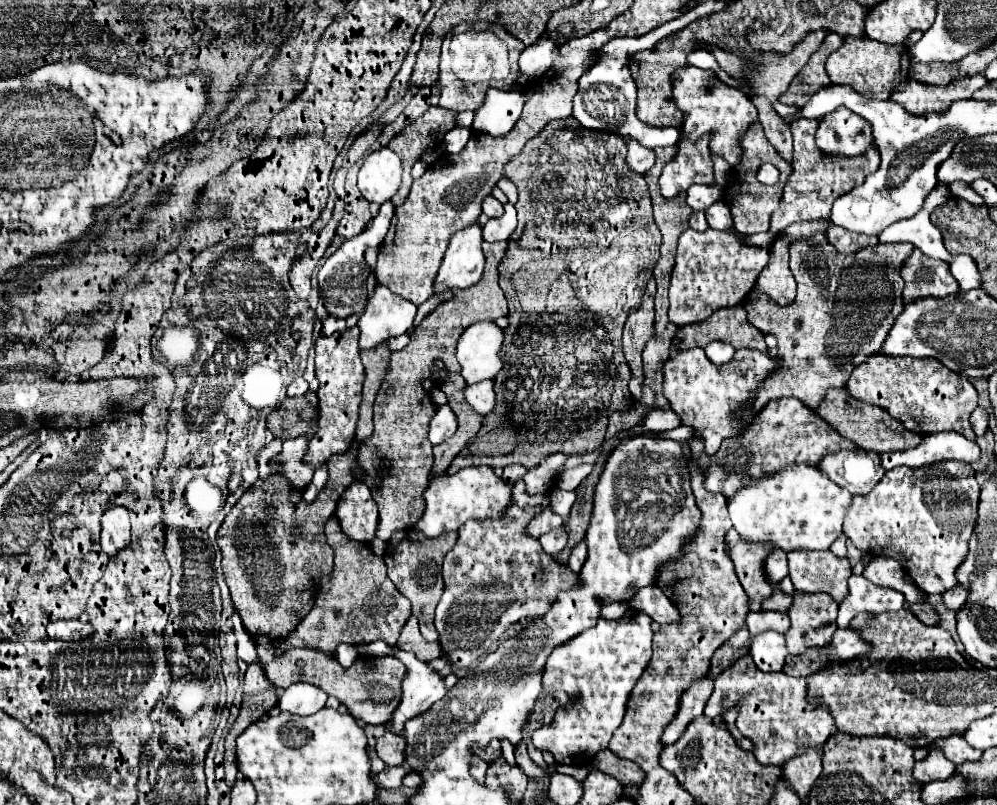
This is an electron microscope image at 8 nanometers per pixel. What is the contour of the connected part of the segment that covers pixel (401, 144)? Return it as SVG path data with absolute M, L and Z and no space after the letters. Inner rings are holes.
M440 106L430 108L422 118L414 120L412 124L408 124L400 134L396 134L388 148L394 150L400 158L402 158L402 166L404 166L404 174L402 174L402 186L396 192L396 196L392 198L392 202L396 206L400 206L406 200L406 194L410 192L410 184L412 184L412 176L410 176L410 168L416 160L420 160L420 154L426 148L440 148L442 146L442 138L444 134L454 128L454 118L456 112L454 110L446 110Z

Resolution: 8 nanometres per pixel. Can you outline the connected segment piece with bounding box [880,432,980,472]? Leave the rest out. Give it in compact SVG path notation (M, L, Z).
M936 432L936 434L928 434L924 442L914 450L904 450L902 454L898 452L880 454L880 458L882 458L882 468L886 472L896 466L920 468L944 460L976 462L980 458L980 446L958 432Z

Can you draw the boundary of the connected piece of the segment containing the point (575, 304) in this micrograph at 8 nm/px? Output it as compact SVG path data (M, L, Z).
M574 118L554 120L534 138L534 158L526 158L526 154L520 154L520 156L514 156L504 166L504 174L518 188L518 202L514 204L516 210L530 212L530 214L534 212L534 220L530 218L530 226L520 226L520 230L512 236L512 242L508 242L506 256L502 258L502 262L498 266L500 288L504 290L504 294L508 298L508 306L514 306L514 302L518 302L518 300L534 300L534 310L510 310L506 316L508 328L504 328L504 342L502 342L502 350L500 350L504 368L500 368L500 372L494 378L496 406L490 414L486 414L482 418L482 430L498 430L500 454L512 454L512 462L520 462L526 468L534 468L540 462L540 458L550 452L564 452L564 454L572 456L572 454L586 454L586 452L596 450L604 440L610 416L614 412L626 412L630 408L628 382L632 378L632 372L630 372L630 366L626 364L626 358L622 352L622 328L628 318L628 312L638 308L638 302L644 296L646 282L652 278L652 268L658 262L662 238L660 238L660 230L652 218L652 200L650 200L648 184L642 174L634 172L628 166L626 156L618 152L620 144L626 144L624 138L618 134L612 134L608 130L582 128Z

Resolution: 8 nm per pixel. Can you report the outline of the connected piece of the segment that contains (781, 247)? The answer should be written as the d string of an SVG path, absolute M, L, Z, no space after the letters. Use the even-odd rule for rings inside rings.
M816 220L816 222L796 222L788 226L784 232L780 232L770 246L770 262L760 272L754 290L748 294L748 300L754 300L762 294L776 300L778 304L786 306L794 302L796 298L796 280L788 268L788 246L796 240L810 238L818 232L826 232L830 228L828 220Z

